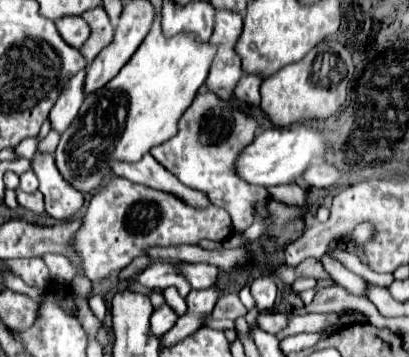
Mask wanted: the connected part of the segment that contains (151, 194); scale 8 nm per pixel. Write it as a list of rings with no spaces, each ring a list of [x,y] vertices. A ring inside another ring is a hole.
[[[111,178],[91,196],[73,246],[83,258],[81,268],[85,276],[91,282],[105,282],[113,280],[135,256],[145,254],[149,246],[197,244],[203,238],[223,242],[231,234],[233,224],[229,212],[215,204],[209,204],[209,208],[189,208],[173,192],[159,192],[125,178]]]

